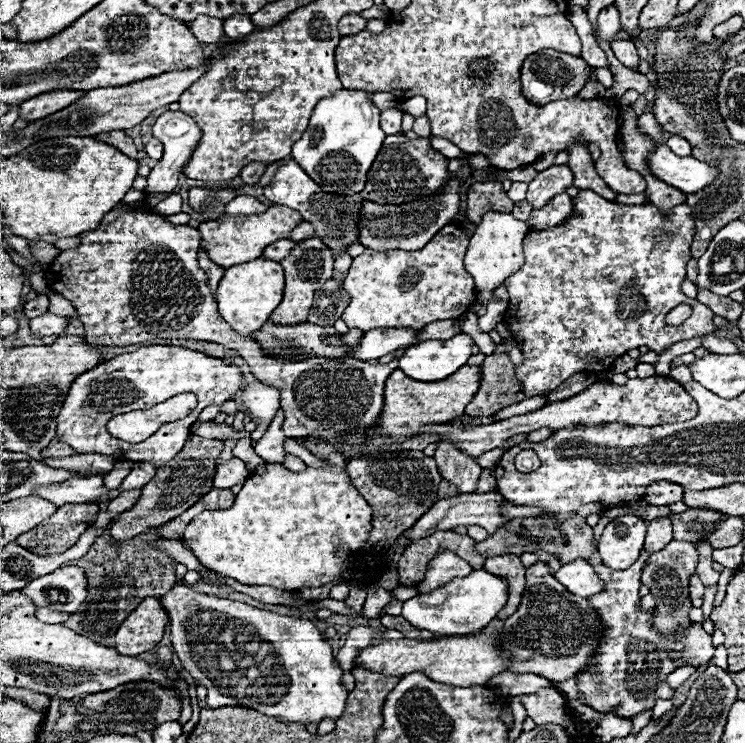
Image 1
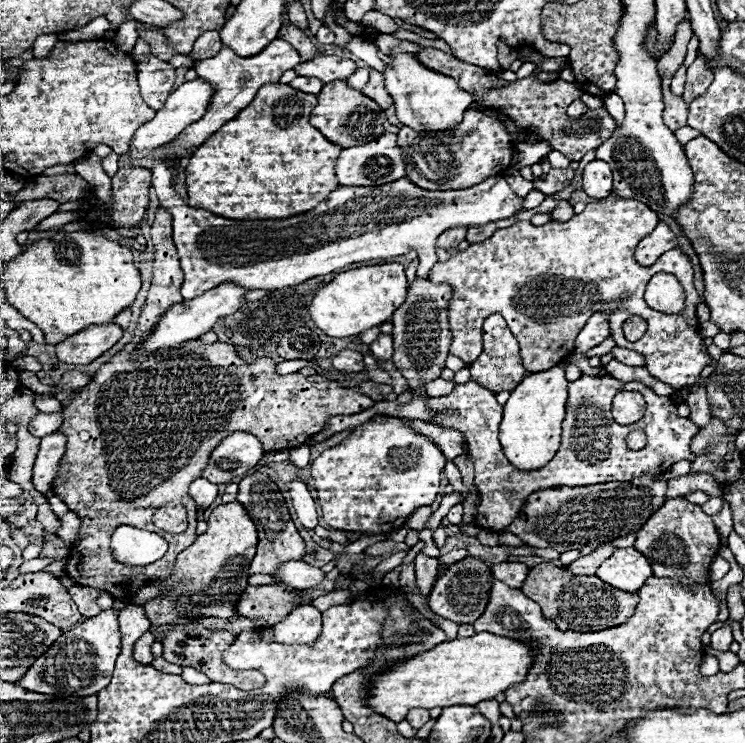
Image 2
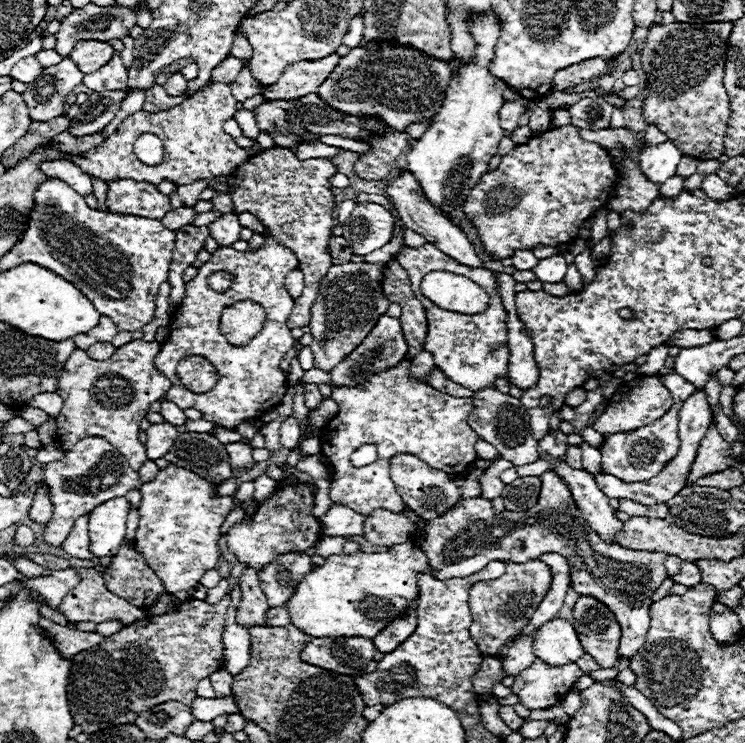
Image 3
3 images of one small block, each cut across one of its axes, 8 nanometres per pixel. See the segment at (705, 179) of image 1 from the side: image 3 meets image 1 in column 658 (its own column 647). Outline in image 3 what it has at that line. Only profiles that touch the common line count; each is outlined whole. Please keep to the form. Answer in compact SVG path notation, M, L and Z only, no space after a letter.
M668 140L656 146L644 146L644 152L638 158L642 174L654 182L664 184L668 178L676 174L676 166L682 158L682 152Z

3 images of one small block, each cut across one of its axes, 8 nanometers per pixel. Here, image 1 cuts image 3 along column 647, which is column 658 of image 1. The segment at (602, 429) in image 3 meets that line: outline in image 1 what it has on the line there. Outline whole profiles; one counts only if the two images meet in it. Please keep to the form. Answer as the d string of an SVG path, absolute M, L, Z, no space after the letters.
M650 376L650 378L634 378L628 380L624 386L618 384L592 384L584 392L566 398L562 402L550 402L542 410L514 416L508 420L492 422L486 426L474 426L468 430L460 430L450 424L438 424L438 426L426 426L422 432L438 432L442 438L450 438L458 448L466 450L472 458L478 458L480 454L498 448L504 440L516 434L528 434L540 428L576 428L576 426L602 426L602 424L626 424L626 426L658 426L666 422L686 422L694 418L698 412L698 404L694 398L682 388L682 384L666 378L666 376Z

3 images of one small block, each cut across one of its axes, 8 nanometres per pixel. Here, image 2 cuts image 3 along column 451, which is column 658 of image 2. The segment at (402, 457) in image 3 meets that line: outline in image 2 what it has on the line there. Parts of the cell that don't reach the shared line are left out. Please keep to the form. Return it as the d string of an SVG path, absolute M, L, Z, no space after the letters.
M638 476L630 482L606 482L602 486L548 488L530 494L520 514L520 524L510 524L508 532L516 534L526 546L556 548L558 552L580 550L584 546L602 546L620 536L640 530L646 520L668 500L668 484L656 476Z

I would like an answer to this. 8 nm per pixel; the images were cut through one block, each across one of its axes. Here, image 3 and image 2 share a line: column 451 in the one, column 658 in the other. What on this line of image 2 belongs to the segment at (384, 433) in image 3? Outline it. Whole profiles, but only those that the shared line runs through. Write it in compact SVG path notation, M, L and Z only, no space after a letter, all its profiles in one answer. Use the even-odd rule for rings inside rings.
M582 376L574 382L568 384L568 404L566 404L566 418L562 424L562 442L558 452L554 454L554 458L538 468L538 470L518 470L514 468L508 458L504 456L500 442L498 442L498 424L500 424L500 404L496 402L496 394L482 388L476 382L466 382L466 384L454 384L454 390L448 396L438 396L438 398L426 398L426 404L430 406L430 410L454 410L454 416L444 416L438 414L434 416L430 422L434 426L440 428L458 428L464 434L464 442L468 448L468 456L474 460L474 486L480 494L480 506L478 506L478 514L474 518L474 524L478 524L480 528L486 530L504 530L506 526L512 524L512 520L518 516L520 508L524 506L524 502L528 500L530 494L544 490L544 488L558 488L558 486L588 486L588 484L602 484L602 482L622 482L622 480L630 480L642 474L664 474L674 462L680 460L694 460L694 454L690 450L692 438L700 432L700 426L696 426L694 422L690 422L688 418L680 418L676 414L676 404L672 402L670 396L658 396L654 394L648 386L644 386L642 382L620 382L612 376ZM622 390L634 390L640 392L648 404L646 414L642 416L642 420L630 424L630 426L618 426L612 416L610 416L610 404L614 400L614 396ZM634 430L644 430L646 434L646 446L642 448L642 452L634 452L626 446L626 438L630 432Z

